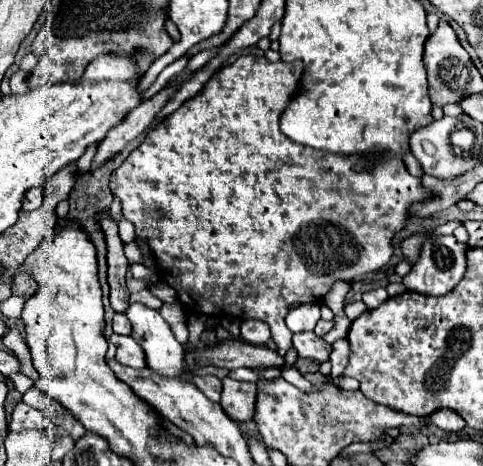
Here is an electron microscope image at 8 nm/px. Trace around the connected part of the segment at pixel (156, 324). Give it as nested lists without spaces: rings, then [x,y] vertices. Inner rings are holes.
[[[131,303],[125,313],[133,325],[131,337],[145,349],[147,365],[163,377],[179,377],[189,371],[183,361],[183,345],[173,337],[167,321],[157,309],[143,303]]]

